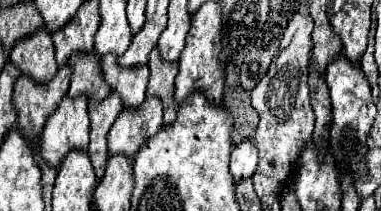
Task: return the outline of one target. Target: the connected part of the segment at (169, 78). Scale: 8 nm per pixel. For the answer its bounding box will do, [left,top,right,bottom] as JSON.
[147,49,177,127]

